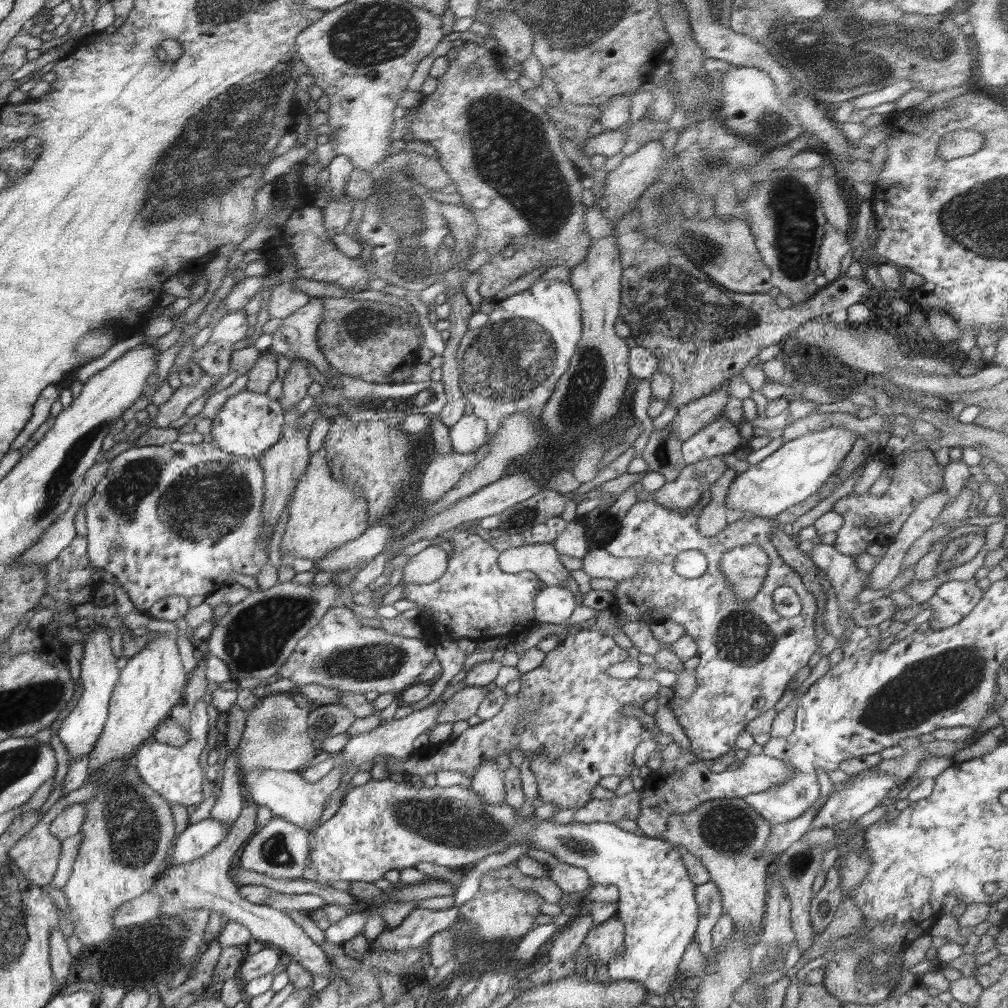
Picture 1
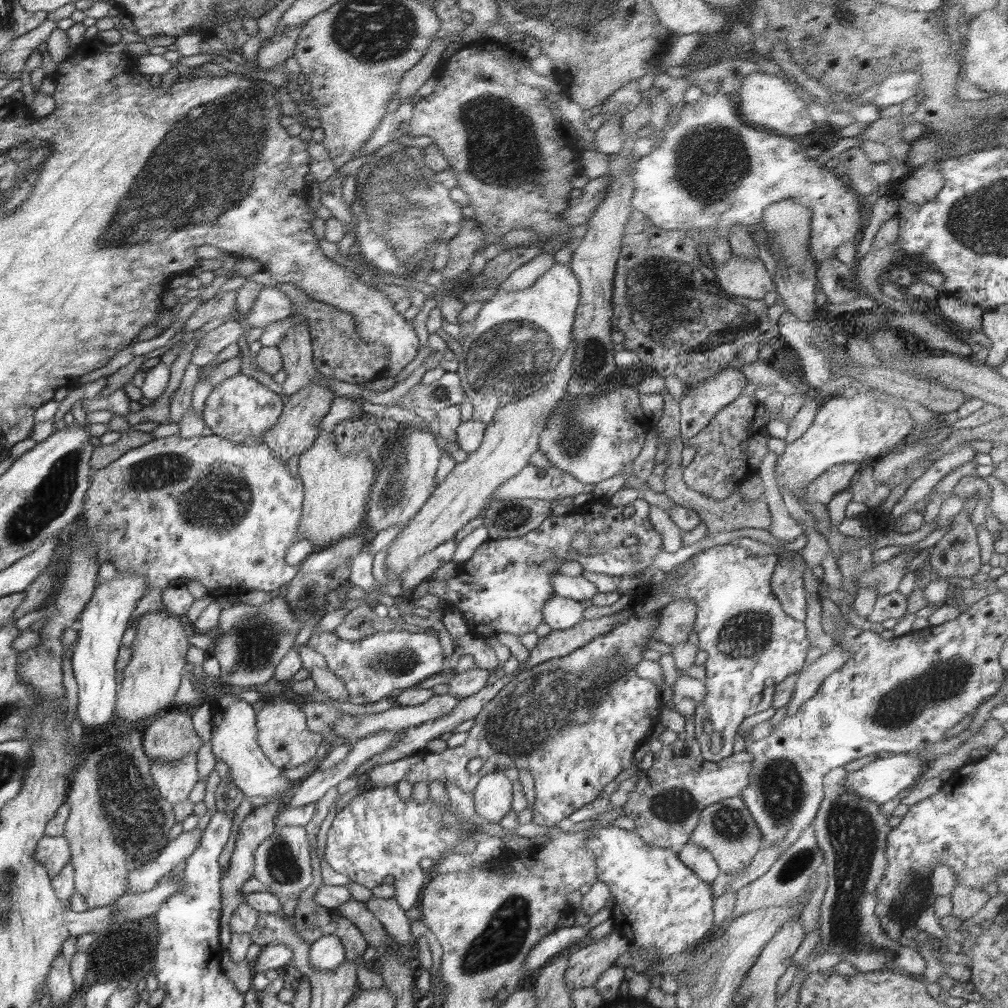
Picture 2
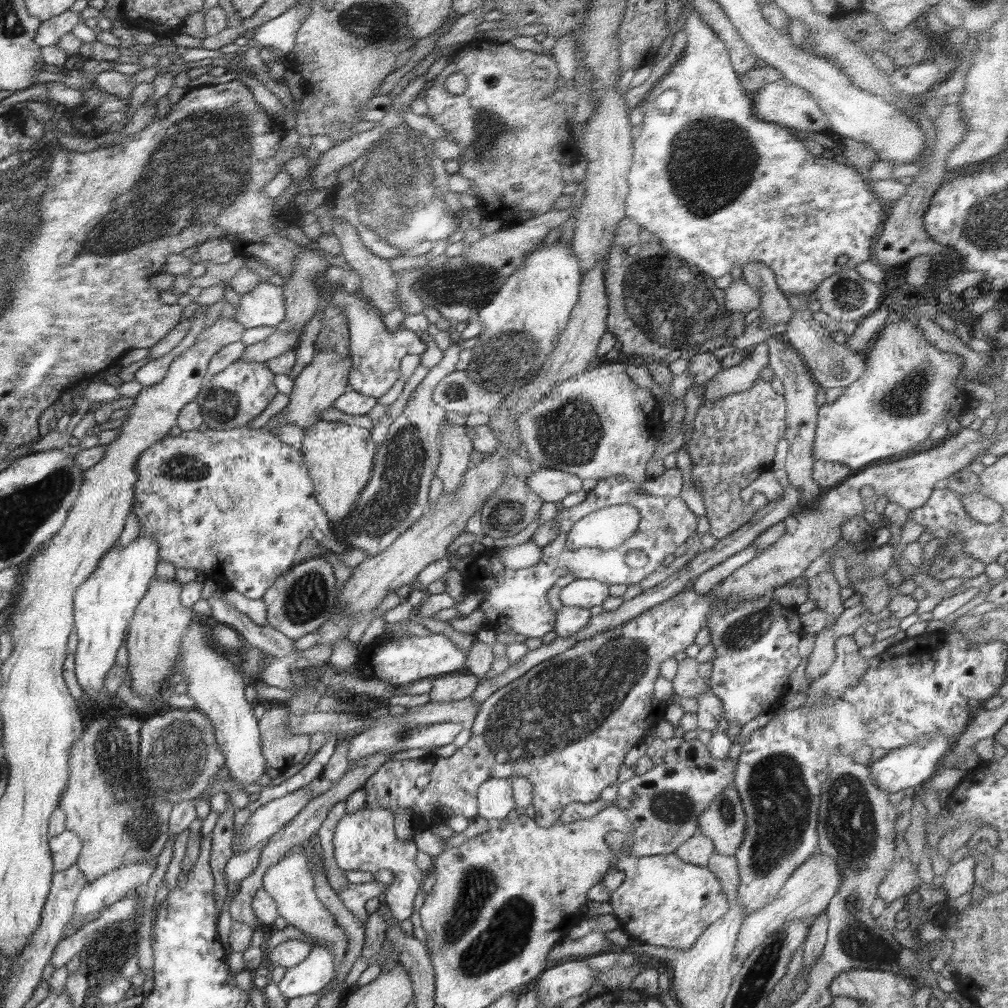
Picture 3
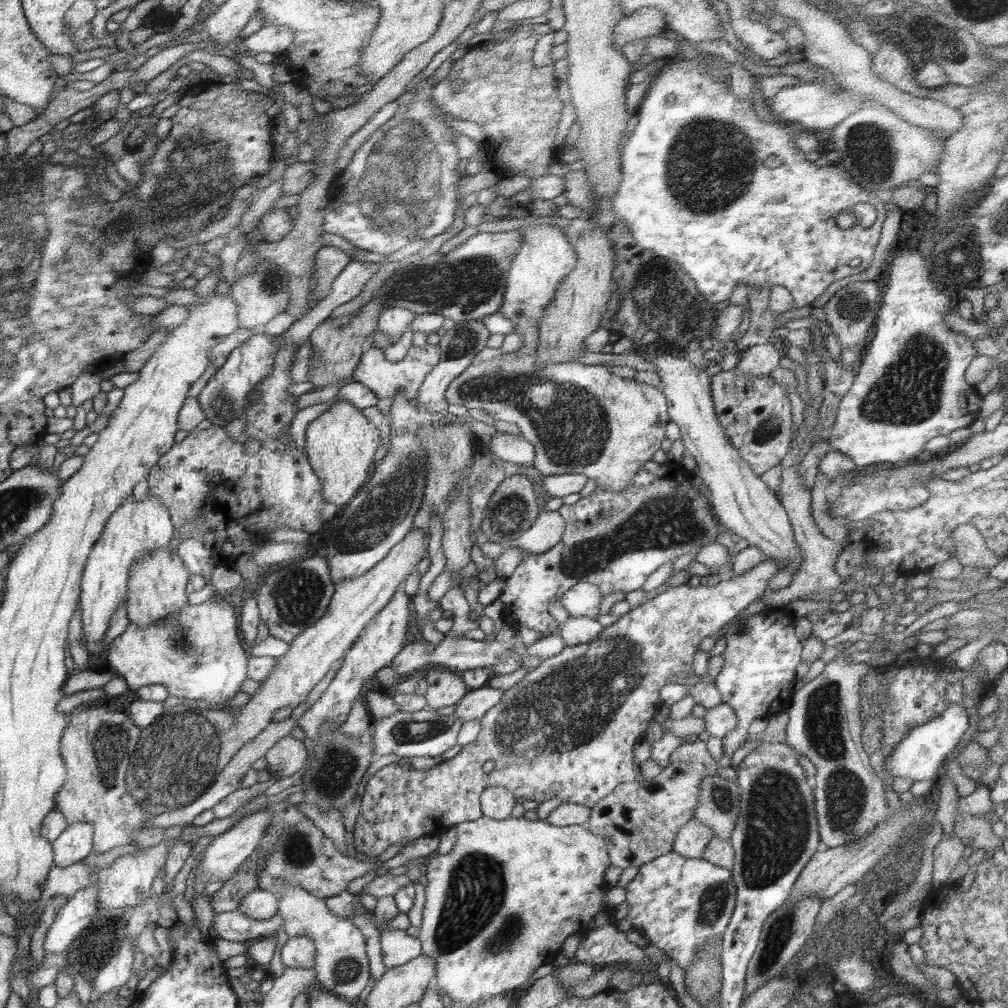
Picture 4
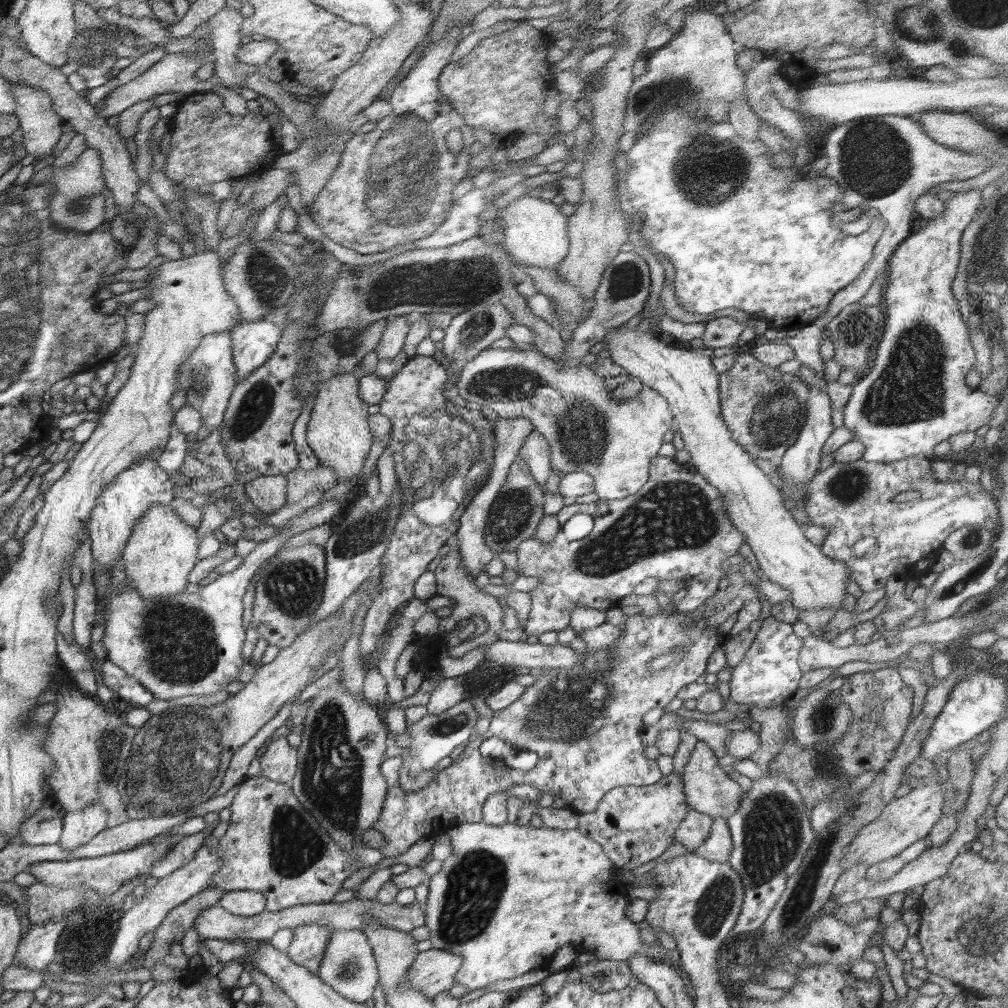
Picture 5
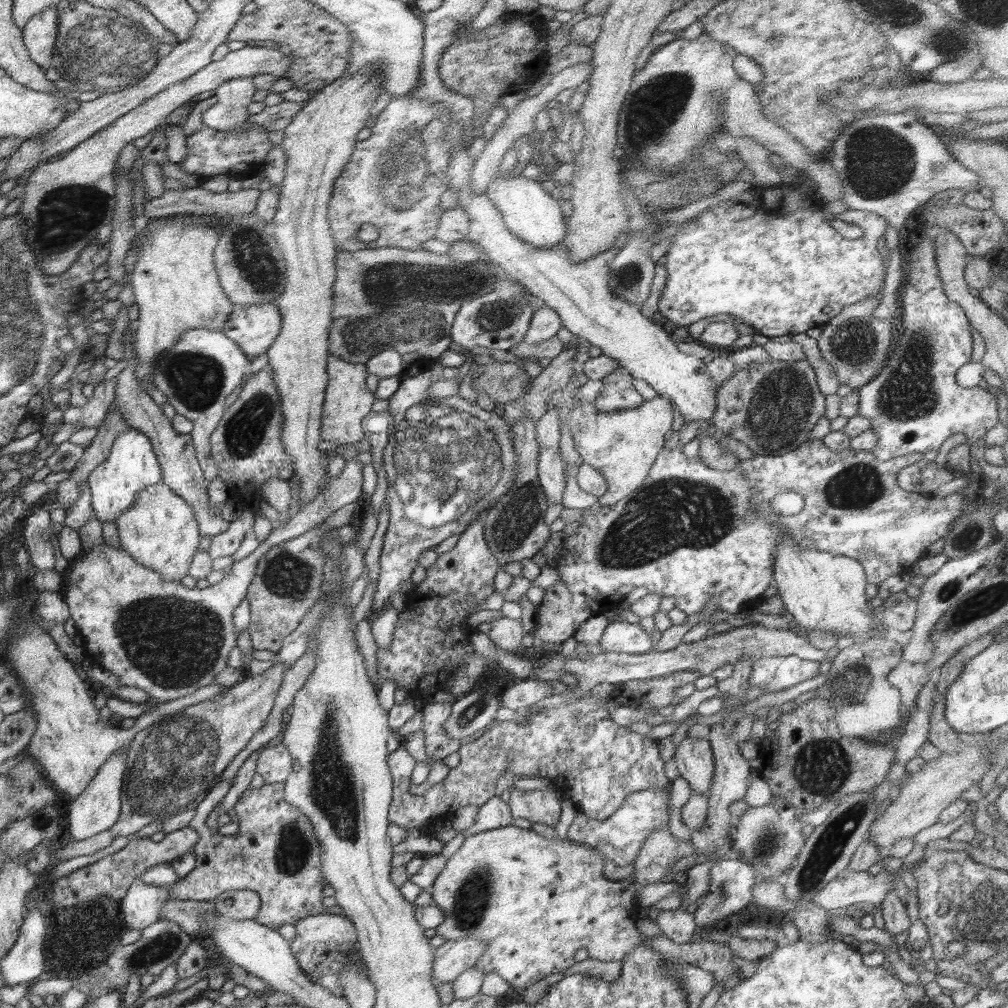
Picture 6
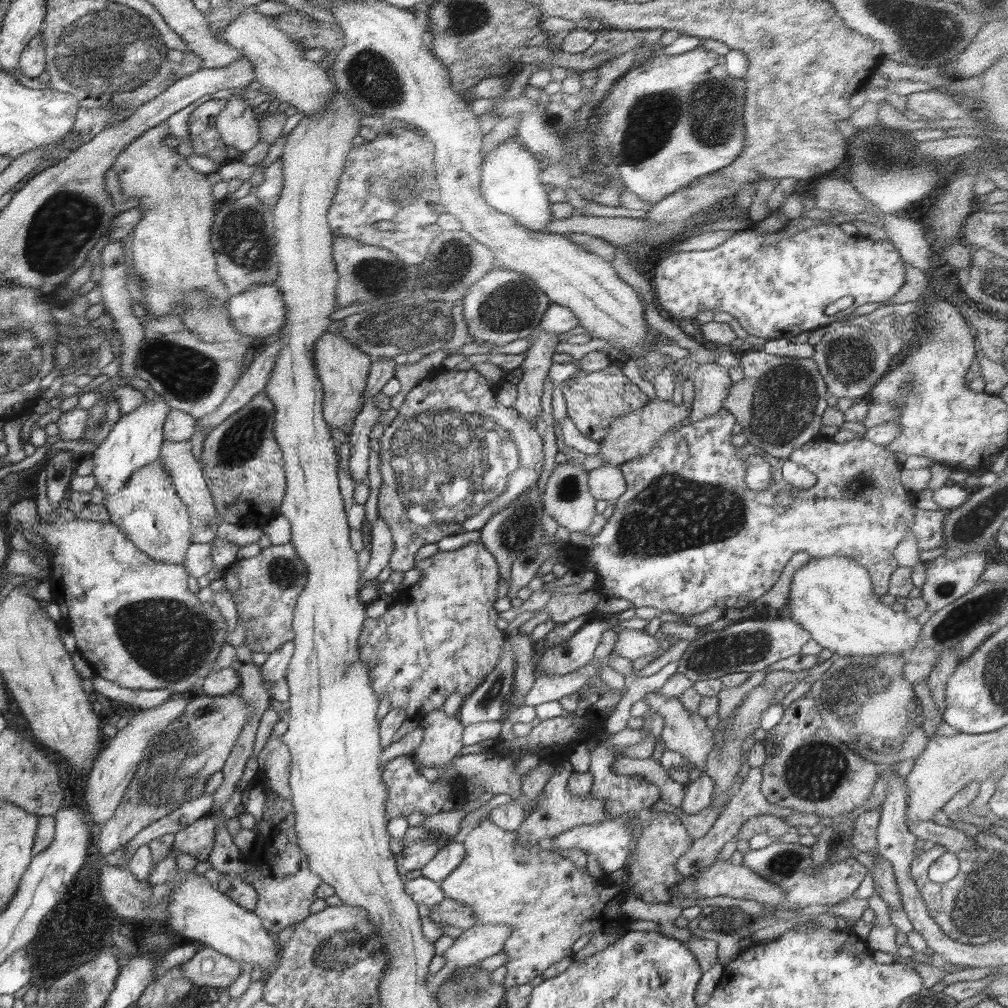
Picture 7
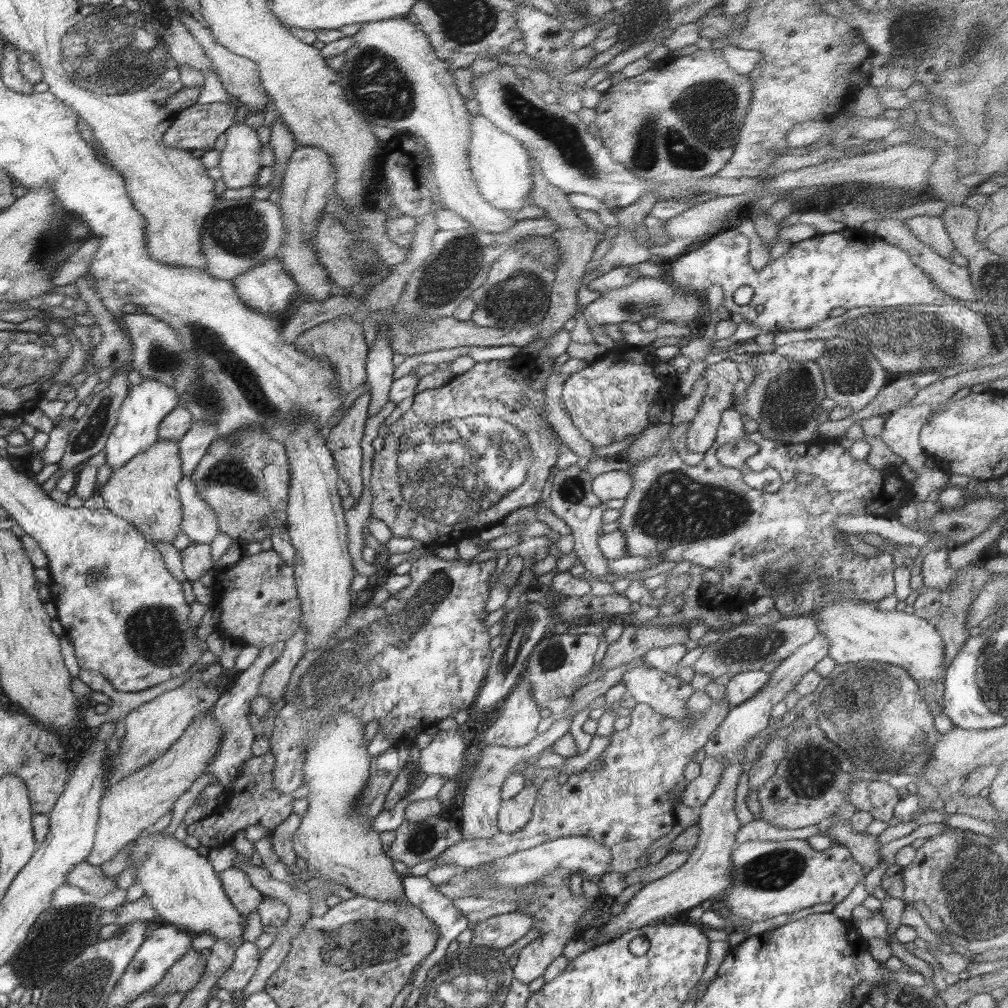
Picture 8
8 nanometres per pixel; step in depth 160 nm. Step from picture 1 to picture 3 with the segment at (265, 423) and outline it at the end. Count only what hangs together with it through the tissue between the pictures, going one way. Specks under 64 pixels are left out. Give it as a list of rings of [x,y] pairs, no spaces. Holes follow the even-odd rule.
[[[239,358],[223,371],[211,375],[207,391],[201,391],[198,400],[203,418],[210,429],[242,428],[253,422],[266,410],[279,393],[274,385],[272,369],[265,362],[249,362]]]

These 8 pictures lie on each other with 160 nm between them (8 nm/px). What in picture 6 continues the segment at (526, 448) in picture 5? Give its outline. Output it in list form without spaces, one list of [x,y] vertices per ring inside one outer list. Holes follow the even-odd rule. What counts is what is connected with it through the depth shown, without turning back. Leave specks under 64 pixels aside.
[[[557,408],[548,410],[536,422],[538,440],[538,480],[550,504],[560,503],[566,485],[566,475],[558,454],[561,431]]]

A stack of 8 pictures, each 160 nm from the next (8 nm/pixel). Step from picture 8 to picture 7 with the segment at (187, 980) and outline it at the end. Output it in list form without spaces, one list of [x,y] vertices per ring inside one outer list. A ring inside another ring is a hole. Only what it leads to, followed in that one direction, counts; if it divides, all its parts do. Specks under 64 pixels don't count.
[[[209,946],[196,951],[192,959],[180,966],[183,977],[200,987],[211,986],[218,991],[229,987],[243,973],[241,963]]]

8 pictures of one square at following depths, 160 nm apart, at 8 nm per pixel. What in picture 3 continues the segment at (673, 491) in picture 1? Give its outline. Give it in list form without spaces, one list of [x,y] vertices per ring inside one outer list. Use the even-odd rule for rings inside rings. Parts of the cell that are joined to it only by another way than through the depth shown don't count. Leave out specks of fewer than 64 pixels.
[[[758,379],[752,388],[702,403],[693,424],[687,451],[693,465],[691,480],[695,488],[702,488],[709,532],[720,540],[749,521],[750,516],[744,514],[746,503],[739,494],[773,467],[776,445],[785,438],[787,404],[784,395],[774,391],[770,382]]]

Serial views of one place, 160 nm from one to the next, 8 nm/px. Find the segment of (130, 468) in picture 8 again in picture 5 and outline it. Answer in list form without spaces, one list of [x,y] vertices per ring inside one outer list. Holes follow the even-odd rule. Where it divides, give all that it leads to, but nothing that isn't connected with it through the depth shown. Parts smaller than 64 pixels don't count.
[[[155,504],[133,528],[121,554],[127,578],[131,578],[133,588],[145,598],[154,600],[182,594],[189,583],[190,571],[200,562],[196,529],[182,523],[172,506]]]

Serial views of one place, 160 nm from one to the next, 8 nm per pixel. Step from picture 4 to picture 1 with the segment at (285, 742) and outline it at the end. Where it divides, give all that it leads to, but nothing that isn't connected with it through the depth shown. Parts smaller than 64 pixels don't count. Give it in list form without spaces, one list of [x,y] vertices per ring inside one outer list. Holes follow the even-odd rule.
[[[291,692],[260,698],[258,706],[247,717],[246,728],[238,746],[239,768],[242,772],[255,768],[292,772],[310,762],[317,754],[309,731],[309,712],[309,709],[298,707]]]

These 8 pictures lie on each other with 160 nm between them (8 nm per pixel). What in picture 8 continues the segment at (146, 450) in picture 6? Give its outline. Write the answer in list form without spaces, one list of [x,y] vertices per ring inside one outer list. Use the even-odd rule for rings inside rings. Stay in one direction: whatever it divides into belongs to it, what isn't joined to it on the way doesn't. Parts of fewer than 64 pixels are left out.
[[[143,378],[140,384],[131,385],[119,410],[117,423],[107,438],[104,450],[106,453],[105,463],[113,471],[118,470],[134,457],[141,455],[142,452],[157,444],[160,439],[161,423],[164,422],[165,416],[173,411],[178,404],[176,388],[165,384],[162,380]]]

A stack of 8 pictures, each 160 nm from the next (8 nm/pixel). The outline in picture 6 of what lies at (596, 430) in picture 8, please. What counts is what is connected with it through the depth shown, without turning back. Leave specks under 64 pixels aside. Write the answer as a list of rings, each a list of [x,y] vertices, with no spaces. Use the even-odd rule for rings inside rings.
[[[619,366],[614,372],[604,378],[600,378],[600,380],[603,380],[604,387],[594,401],[597,411],[607,413],[622,409],[638,408],[645,401],[634,387],[634,377],[625,368]]]

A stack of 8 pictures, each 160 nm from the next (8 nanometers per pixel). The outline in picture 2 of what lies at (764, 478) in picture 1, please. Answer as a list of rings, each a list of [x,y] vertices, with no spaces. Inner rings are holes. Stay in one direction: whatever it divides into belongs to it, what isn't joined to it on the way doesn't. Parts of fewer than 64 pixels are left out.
[[[858,393],[854,397],[832,396],[820,405],[815,419],[807,428],[807,431],[794,442],[787,443],[783,454],[777,456],[775,476],[781,494],[784,490],[795,494],[801,488],[806,488],[819,474],[826,472],[828,468],[844,463],[864,462],[866,457],[880,457],[888,454],[898,445],[905,443],[906,437],[912,432],[918,432],[917,423],[913,421],[907,410],[894,410],[892,406],[884,401],[878,401],[870,393]]]

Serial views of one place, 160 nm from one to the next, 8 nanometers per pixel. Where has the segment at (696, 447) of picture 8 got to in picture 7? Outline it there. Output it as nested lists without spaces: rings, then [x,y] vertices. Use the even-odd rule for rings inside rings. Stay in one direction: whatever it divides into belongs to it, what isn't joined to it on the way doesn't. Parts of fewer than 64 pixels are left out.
[[[715,362],[703,363],[690,378],[695,388],[690,420],[699,421],[718,414],[729,387],[733,384],[728,369]]]

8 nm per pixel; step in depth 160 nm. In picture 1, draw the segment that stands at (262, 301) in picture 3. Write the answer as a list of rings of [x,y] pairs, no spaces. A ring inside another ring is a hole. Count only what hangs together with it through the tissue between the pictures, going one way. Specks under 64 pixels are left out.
[[[291,283],[274,286],[268,302],[270,319],[286,319],[302,309],[311,300],[311,296],[297,289]]]

